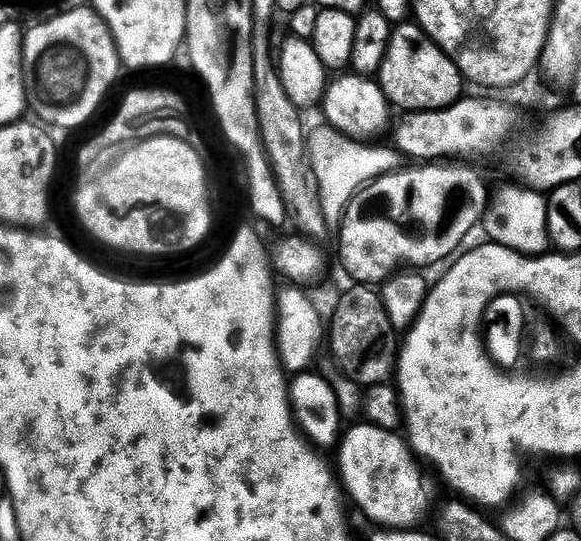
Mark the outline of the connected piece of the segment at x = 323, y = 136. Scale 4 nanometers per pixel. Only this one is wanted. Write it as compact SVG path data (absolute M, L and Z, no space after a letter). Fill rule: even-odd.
M323 129L312 139L307 139L306 149L312 164L312 175L316 178L322 216L329 227L336 228L344 221L344 211L348 209L353 196L383 174L391 174L401 169L402 155L391 145L372 146L376 144L365 144L348 137L347 134L341 134L339 130Z

